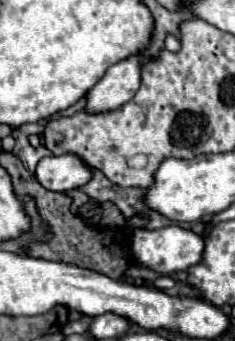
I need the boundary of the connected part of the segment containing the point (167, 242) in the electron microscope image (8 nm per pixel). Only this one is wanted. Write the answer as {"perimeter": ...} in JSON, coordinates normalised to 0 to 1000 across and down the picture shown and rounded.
{"perimeter":[[[728,657],[685,674],[574,674],[557,698],[557,739],[574,757],[591,757],[600,780],[626,780],[685,804],[736,804],[736,798],[787,798],[796,786],[847,774],[864,762],[872,739],[872,698],[821,674],[770,669],[753,657]]]}

